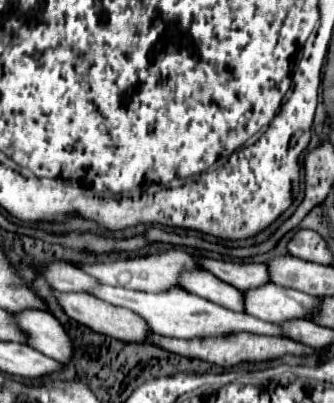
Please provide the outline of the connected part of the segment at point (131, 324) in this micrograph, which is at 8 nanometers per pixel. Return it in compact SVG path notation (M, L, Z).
M52 292L62 310L76 322L92 328L98 334L106 334L124 342L146 342L148 326L140 316L126 308L102 304L86 292Z

